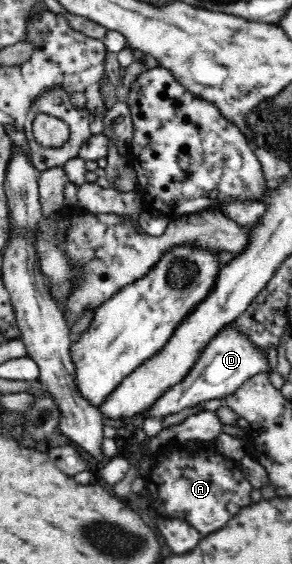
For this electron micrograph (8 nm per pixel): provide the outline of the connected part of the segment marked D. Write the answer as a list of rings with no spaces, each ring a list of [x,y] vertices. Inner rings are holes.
[[[236,322],[227,324],[223,331],[210,341],[204,348],[203,355],[192,366],[192,371],[178,385],[173,385],[172,389],[164,393],[153,406],[145,410],[143,413],[145,418],[166,417],[208,399],[224,398],[259,373],[266,373],[269,377],[274,368],[270,367],[267,353],[263,347],[258,347],[247,333],[242,333],[237,328]]]

